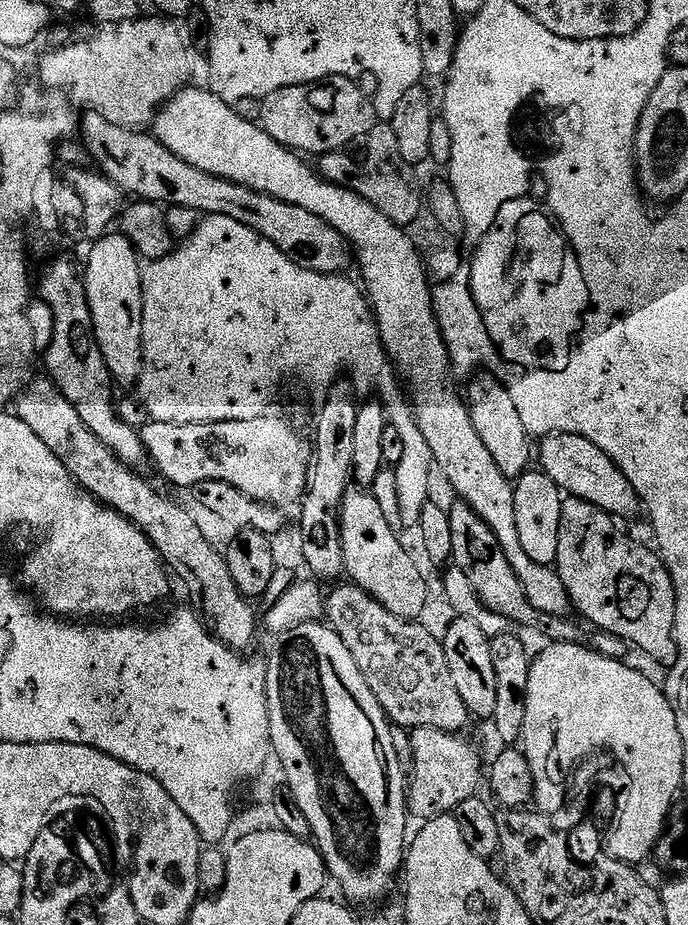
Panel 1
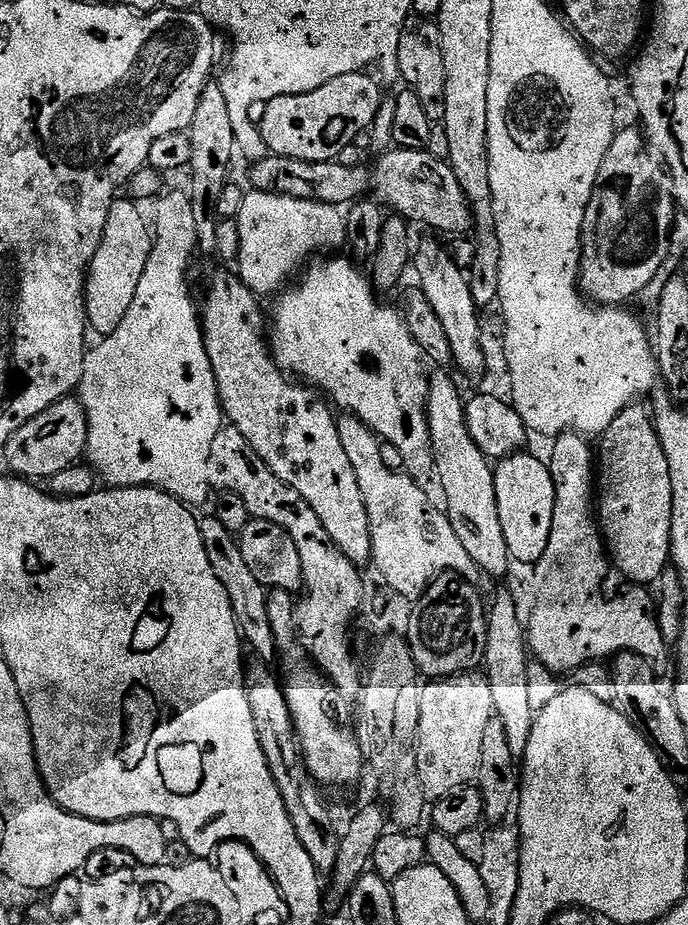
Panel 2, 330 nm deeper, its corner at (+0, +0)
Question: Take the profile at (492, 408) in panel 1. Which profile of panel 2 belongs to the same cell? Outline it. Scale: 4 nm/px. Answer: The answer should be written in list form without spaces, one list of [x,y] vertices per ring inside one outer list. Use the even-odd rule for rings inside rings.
[[[424,240],[414,248],[414,272],[420,275],[418,288],[424,292],[434,313],[442,320],[446,335],[452,347],[455,363],[460,363],[466,374],[478,374],[485,371],[486,365],[483,350],[480,348],[480,315],[474,294],[470,294],[470,282],[465,269],[458,266],[447,247],[436,240]]]

